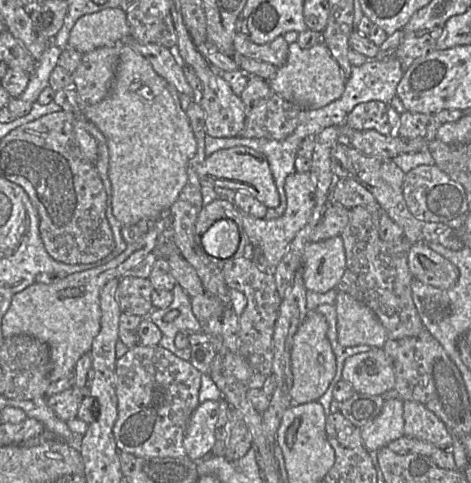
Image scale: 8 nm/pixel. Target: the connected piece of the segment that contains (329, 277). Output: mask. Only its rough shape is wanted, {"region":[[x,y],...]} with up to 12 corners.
{"region":[[341,236],[308,242],[307,290],[325,293],[346,269]]}

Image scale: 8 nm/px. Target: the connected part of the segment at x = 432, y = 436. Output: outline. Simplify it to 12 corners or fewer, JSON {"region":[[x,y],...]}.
{"region":[[406,400],[404,435],[451,450],[446,425],[423,404]]}

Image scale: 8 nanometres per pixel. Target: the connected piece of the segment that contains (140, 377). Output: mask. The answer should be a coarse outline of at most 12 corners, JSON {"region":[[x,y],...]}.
{"region":[[161,347],[116,361],[119,451],[184,457],[202,373]]}

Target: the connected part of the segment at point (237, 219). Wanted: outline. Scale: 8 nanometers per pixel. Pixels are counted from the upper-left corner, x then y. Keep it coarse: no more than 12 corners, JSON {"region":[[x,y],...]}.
{"region":[[218,197],[204,205],[195,225],[195,242],[218,220],[242,226],[241,211]]}

